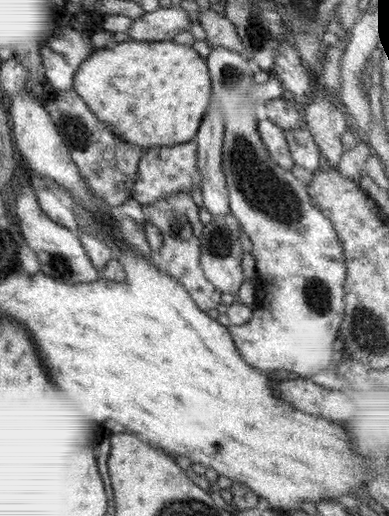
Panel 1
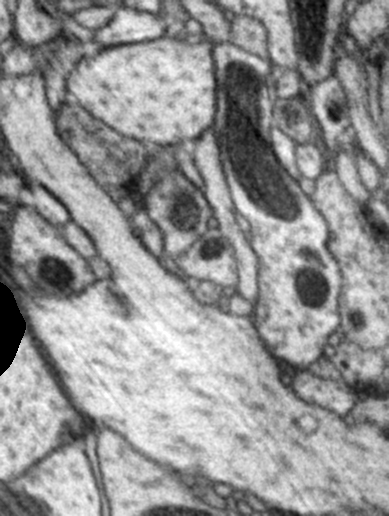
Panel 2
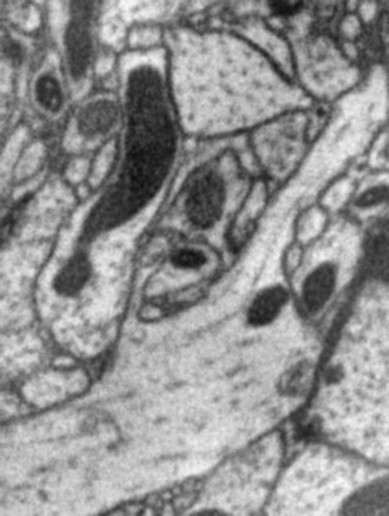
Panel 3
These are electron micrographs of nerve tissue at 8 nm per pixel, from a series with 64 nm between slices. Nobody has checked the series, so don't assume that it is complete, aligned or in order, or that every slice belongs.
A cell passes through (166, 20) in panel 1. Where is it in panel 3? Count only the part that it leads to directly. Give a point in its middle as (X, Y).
(255, 31)

